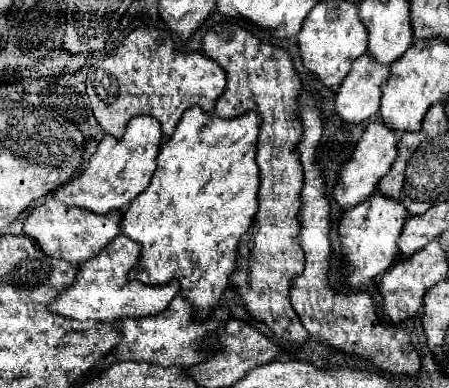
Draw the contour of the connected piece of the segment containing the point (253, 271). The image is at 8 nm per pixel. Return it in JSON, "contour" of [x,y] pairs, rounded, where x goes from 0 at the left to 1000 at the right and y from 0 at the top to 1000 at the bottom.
{"contour":[[[526,59],[472,70],[450,106],[450,131],[477,152],[508,198],[503,235],[481,260],[477,291],[494,307],[521,307],[548,286],[575,286],[579,296],[579,348],[570,363],[579,539],[566,559],[570,575],[543,611],[552,626],[530,631],[526,693],[512,709],[512,735],[530,750],[548,802],[566,822],[592,832],[601,853],[633,879],[677,889],[690,863],[646,786],[650,719],[677,698],[677,647],[659,616],[668,601],[664,544],[677,477],[668,399],[659,394],[659,374],[673,363],[673,317],[664,307],[664,245],[673,240],[668,198],[633,126],[584,111]]]}

